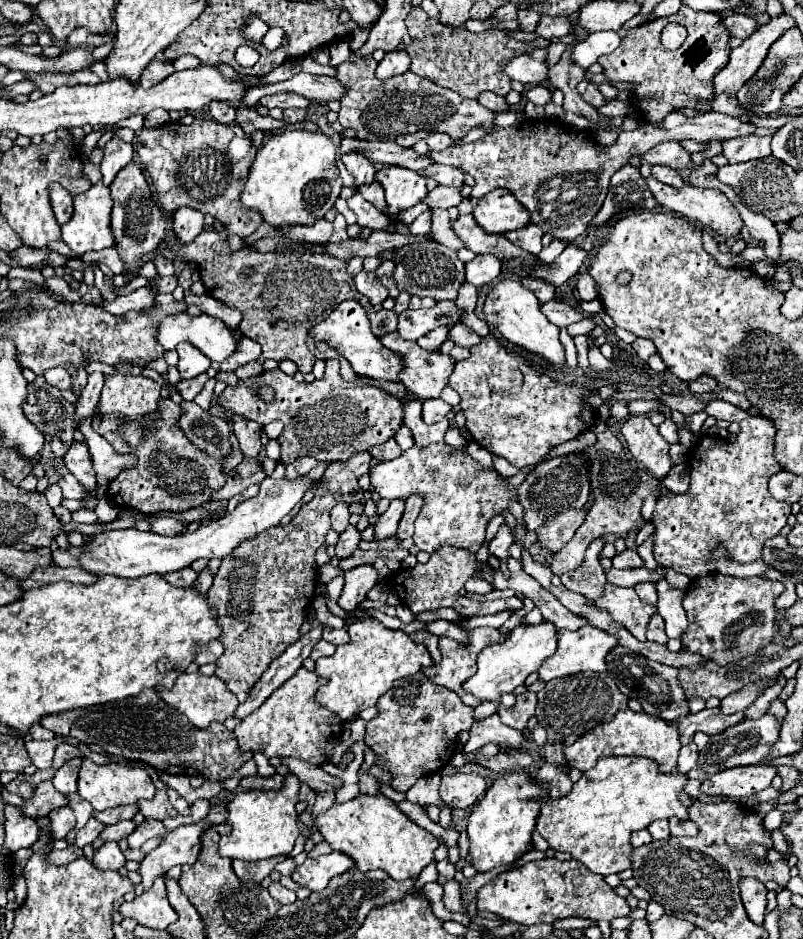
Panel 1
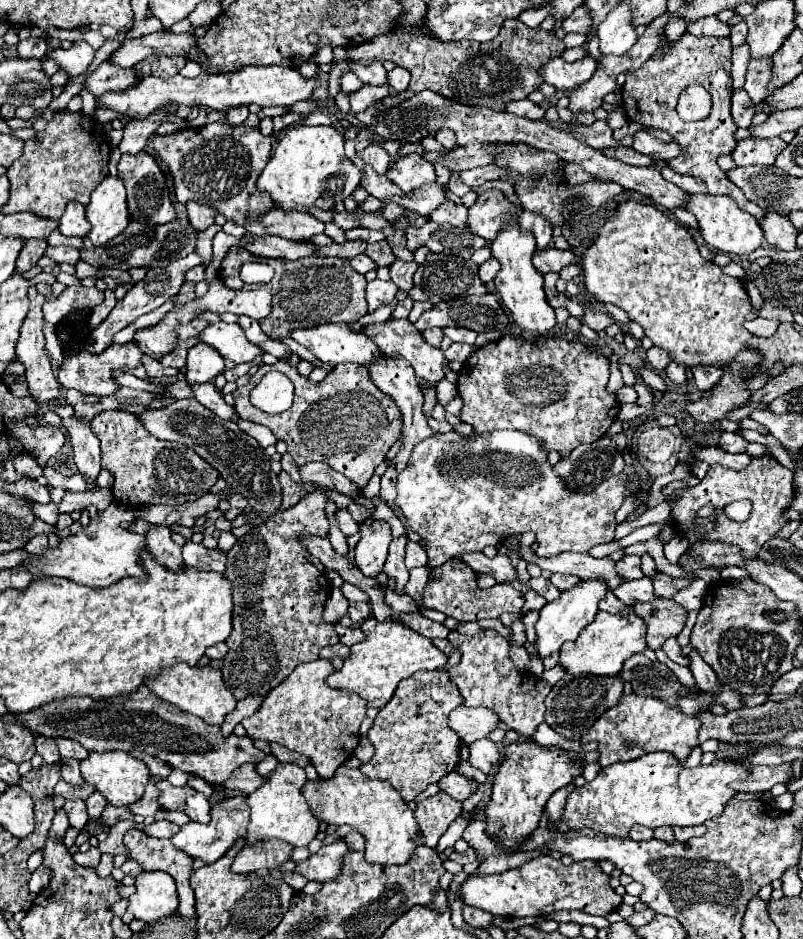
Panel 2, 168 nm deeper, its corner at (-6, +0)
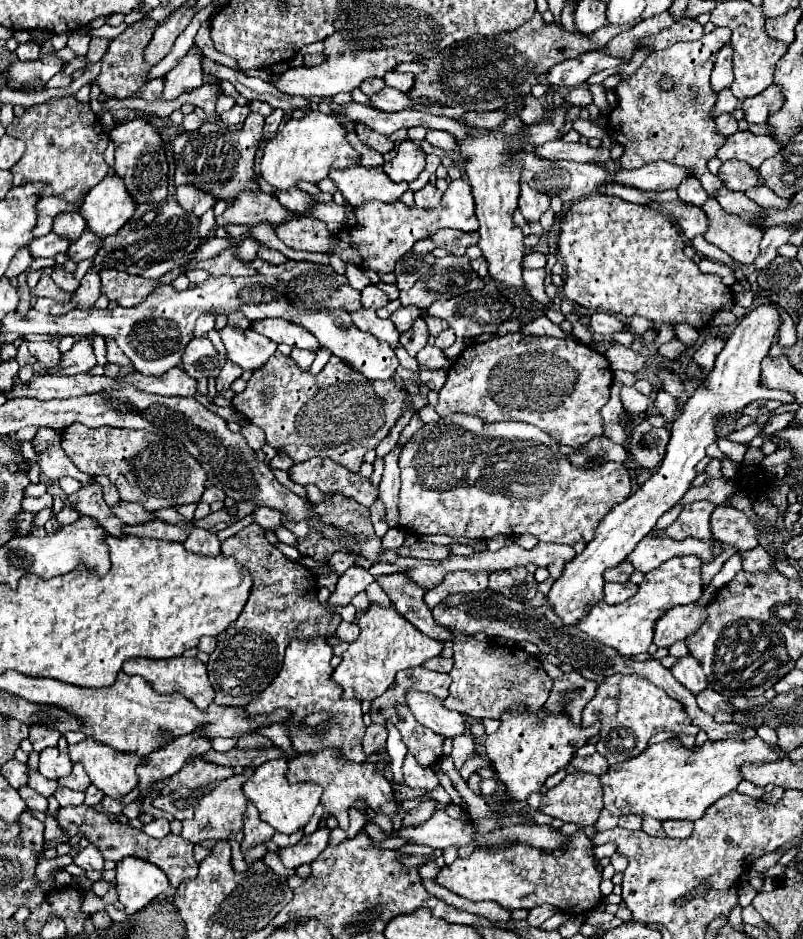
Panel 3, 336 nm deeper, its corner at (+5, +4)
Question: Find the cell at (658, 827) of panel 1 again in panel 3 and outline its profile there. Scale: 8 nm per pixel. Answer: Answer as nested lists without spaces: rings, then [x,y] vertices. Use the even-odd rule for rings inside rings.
[[[645,818],[643,820],[643,832],[649,834],[649,836],[657,836],[657,838],[663,838],[665,832],[661,828],[661,822],[659,820],[653,820],[653,818]]]

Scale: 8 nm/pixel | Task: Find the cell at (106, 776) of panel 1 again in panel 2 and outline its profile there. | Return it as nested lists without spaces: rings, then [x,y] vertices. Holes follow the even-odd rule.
[[[116,750],[90,752],[88,758],[80,762],[80,770],[82,770],[84,780],[94,782],[96,790],[102,792],[106,796],[108,804],[112,804],[112,806],[128,806],[128,804],[138,802],[150,780],[150,770],[142,760],[130,756],[128,752],[116,752]]]

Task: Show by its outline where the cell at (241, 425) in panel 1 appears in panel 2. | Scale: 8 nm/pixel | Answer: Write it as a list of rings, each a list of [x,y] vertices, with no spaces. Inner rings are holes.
[[[204,382],[204,384],[190,384],[192,392],[194,392],[194,398],[206,406],[208,410],[212,410],[214,414],[218,414],[218,418],[224,418],[224,420],[230,420],[232,414],[234,414],[234,408],[228,406],[224,402],[224,398],[220,396],[220,392],[216,390],[216,386],[212,382]]]

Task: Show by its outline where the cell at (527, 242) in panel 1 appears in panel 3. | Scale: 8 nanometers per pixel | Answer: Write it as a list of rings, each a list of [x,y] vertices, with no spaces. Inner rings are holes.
[[[521,184],[521,196],[519,196],[519,210],[523,212],[527,222],[539,222],[541,214],[549,210],[549,196],[543,192],[537,192],[529,188],[527,184]]]

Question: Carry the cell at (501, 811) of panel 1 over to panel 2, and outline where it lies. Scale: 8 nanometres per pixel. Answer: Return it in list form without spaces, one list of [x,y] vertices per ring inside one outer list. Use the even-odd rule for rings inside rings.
[[[532,738],[506,746],[502,766],[494,776],[492,800],[484,810],[488,830],[496,830],[504,842],[516,842],[516,838],[524,838],[524,834],[530,834],[538,826],[548,798],[558,788],[570,784],[574,776],[580,776],[582,768],[584,762],[576,756],[570,756],[560,746],[540,746]]]

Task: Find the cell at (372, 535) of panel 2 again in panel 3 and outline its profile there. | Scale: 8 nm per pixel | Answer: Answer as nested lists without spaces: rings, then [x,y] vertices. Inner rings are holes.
[[[355,564],[351,566],[337,582],[337,590],[331,594],[329,602],[333,606],[347,606],[351,602],[351,598],[359,592],[363,592],[375,578],[369,574],[369,570],[365,570],[363,566]]]

